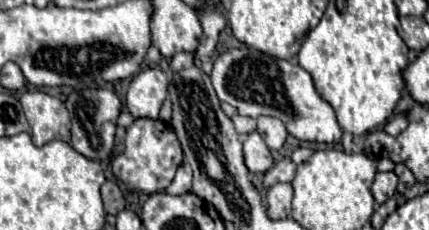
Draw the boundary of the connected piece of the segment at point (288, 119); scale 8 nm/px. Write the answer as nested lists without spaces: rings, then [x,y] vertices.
[[[248,46],[234,48],[216,58],[210,80],[218,98],[232,104],[242,116],[258,118],[264,114],[280,118],[292,136],[306,142],[338,144],[342,140],[342,128],[332,106],[318,96],[310,74],[296,62],[280,60]]]

